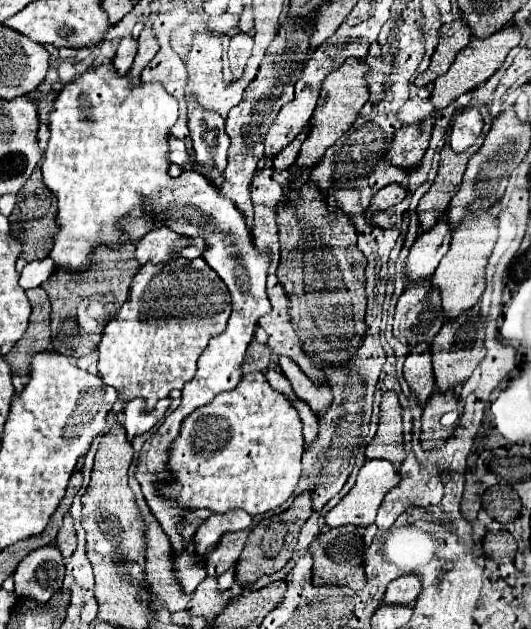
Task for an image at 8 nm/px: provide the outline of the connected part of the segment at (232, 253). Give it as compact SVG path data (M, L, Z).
M112 64L90 68L78 80L64 84L52 102L48 116L50 140L42 162L42 180L58 198L58 230L50 252L56 268L86 272L86 268L90 268L94 248L118 242L124 236L118 222L130 216L132 210L142 210L144 214L150 212L156 226L166 226L182 236L202 236L206 244L210 244L210 248L202 252L202 258L216 270L230 290L232 316L226 330L220 336L214 336L206 352L202 352L196 376L182 388L180 406L170 412L162 426L144 442L134 472L148 508L172 540L172 548L178 552L178 560L174 562L176 582L182 592L190 596L206 578L204 562L186 554L184 540L178 530L180 518L186 510L160 498L154 482L168 476L162 464L168 460L168 448L180 432L180 422L198 406L208 404L218 392L236 388L240 382L244 354L252 342L258 318L270 312L270 300L266 294L270 252L260 252L256 248L244 214L200 172L188 172L192 174L190 180L184 180L186 172L178 178L168 174L166 142L176 120L178 102L162 84L130 82L126 76L118 76Z

